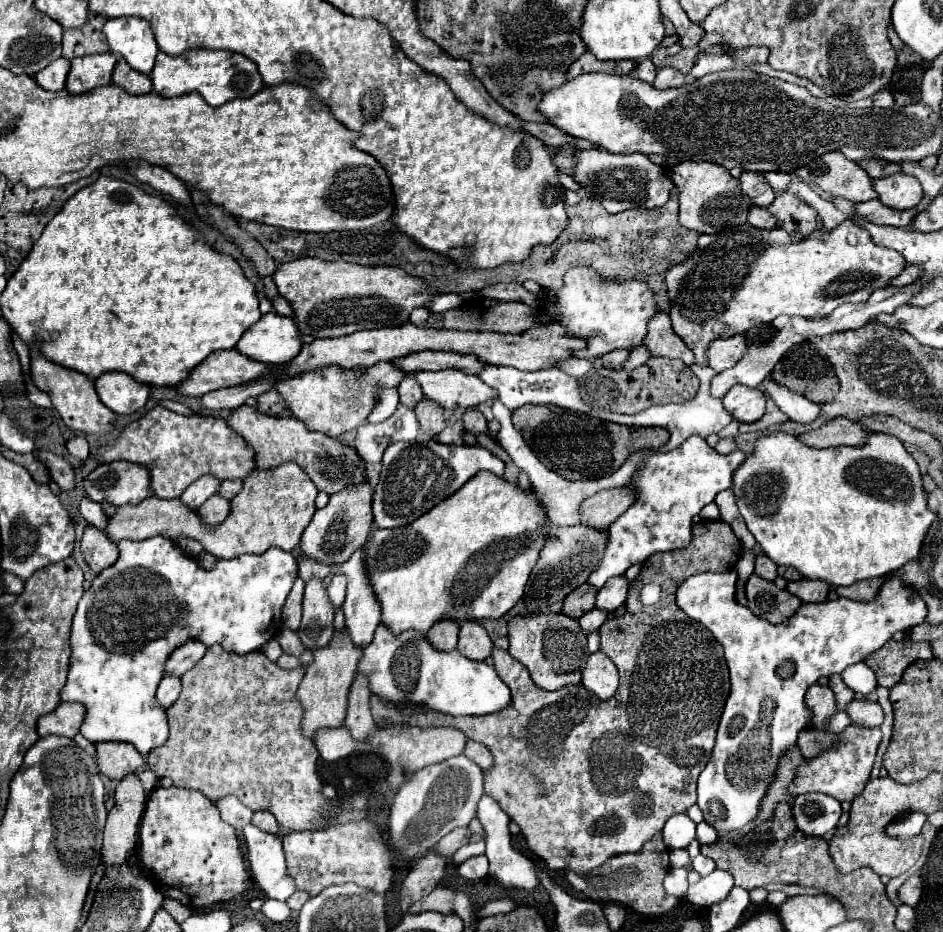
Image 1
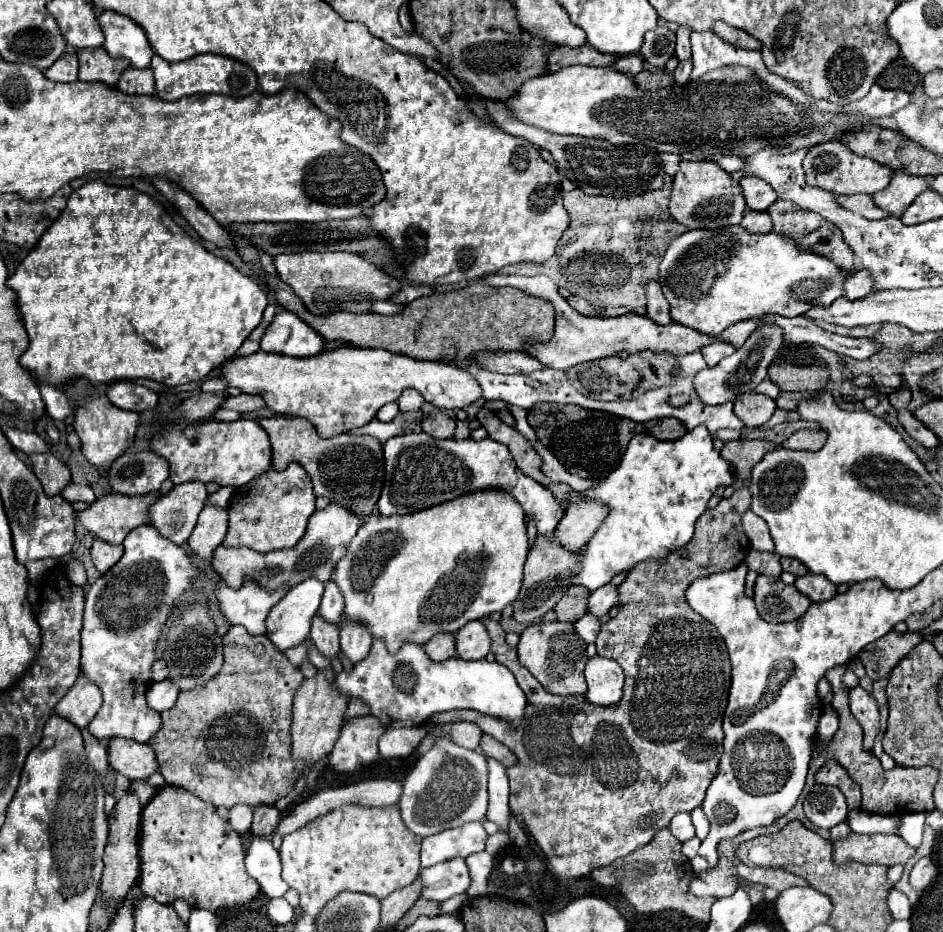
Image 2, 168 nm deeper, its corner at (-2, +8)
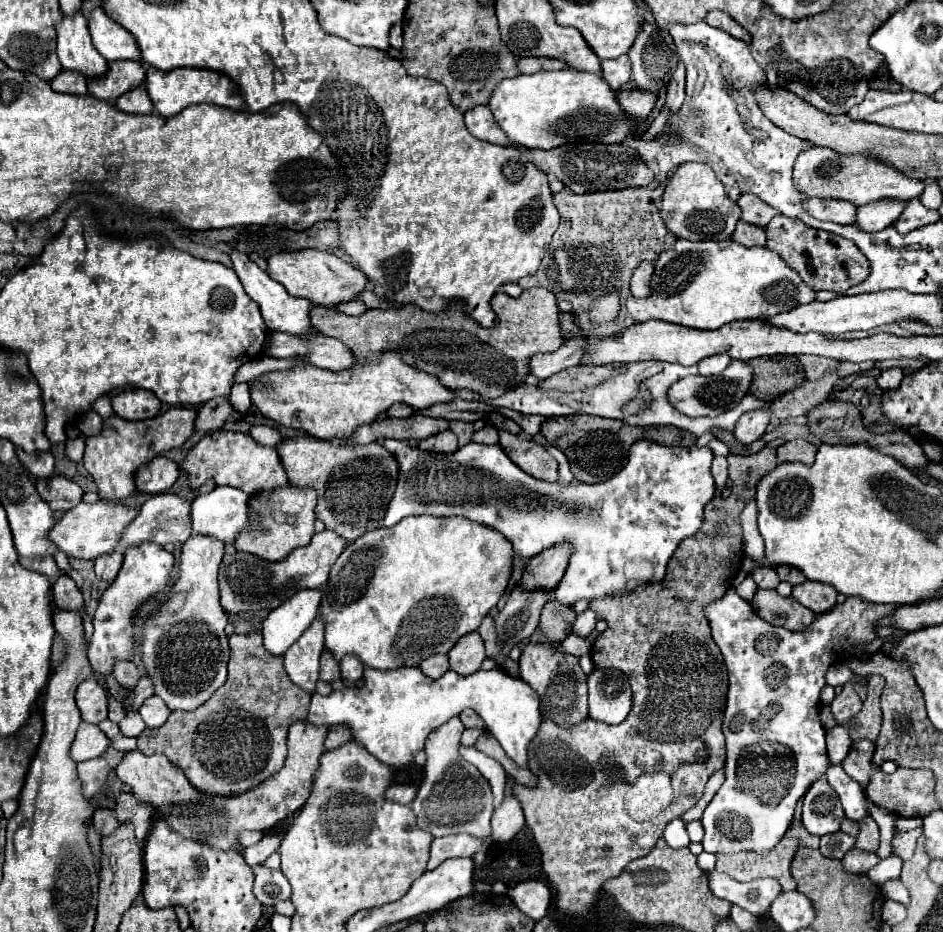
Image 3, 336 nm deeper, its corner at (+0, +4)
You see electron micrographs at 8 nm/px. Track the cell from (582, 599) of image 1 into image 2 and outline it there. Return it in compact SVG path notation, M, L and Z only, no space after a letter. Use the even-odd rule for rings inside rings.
M570 586L568 592L562 596L562 600L554 608L556 620L568 620L568 622L580 620L588 612L588 596L590 596L588 588Z

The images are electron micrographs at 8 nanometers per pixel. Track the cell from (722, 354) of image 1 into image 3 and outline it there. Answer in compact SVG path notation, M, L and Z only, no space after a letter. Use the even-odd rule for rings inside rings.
M726 354L708 356L708 358L704 358L704 360L698 362L698 372L702 376L714 376L714 374L720 374L730 362L732 362L732 358L726 356Z

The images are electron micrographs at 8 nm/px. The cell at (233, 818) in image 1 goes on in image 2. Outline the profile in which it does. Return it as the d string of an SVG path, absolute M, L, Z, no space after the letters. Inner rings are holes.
M236 804L228 810L228 822L232 824L232 828L238 834L250 832L250 824L252 824L252 806L248 804Z

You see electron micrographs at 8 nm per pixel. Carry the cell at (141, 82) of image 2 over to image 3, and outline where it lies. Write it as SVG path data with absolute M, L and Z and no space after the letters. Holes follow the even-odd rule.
M138 86L132 92L126 92L124 96L120 96L116 106L120 112L126 112L126 114L152 114L154 112L152 100L144 86Z

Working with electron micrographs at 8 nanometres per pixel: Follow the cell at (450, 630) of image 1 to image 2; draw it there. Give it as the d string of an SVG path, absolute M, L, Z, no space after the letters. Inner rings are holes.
M440 632L440 636L432 636L432 640L428 640L428 644L424 644L424 650L436 662L446 660L456 654L456 638L454 638L454 634Z

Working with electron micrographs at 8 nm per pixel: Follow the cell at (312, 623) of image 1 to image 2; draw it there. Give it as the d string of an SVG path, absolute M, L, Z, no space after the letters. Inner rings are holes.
M314 614L310 638L320 650L320 654L324 654L326 658L334 658L340 652L338 634L340 634L340 626L328 624L326 620L320 620L320 614Z

